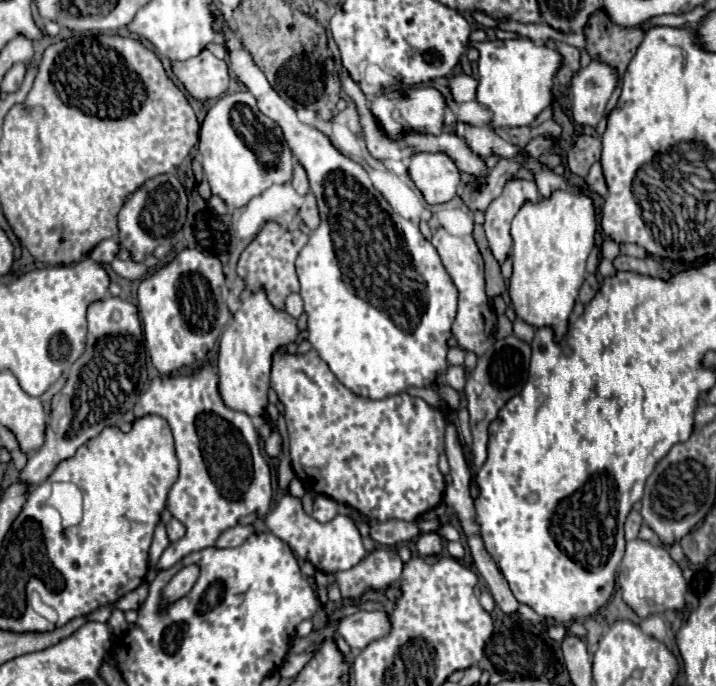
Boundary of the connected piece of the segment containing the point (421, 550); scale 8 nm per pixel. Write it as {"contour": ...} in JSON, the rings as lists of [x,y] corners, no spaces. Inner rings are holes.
{"contour":[[[438,532],[420,534],[420,536],[418,536],[418,542],[416,542],[416,548],[418,548],[418,554],[420,554],[422,558],[440,554],[440,552],[442,552],[442,538],[440,538]]]}

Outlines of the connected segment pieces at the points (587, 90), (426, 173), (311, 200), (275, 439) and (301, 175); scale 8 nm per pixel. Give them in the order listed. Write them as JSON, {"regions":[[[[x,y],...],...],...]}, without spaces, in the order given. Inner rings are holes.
{"regions":[[[[592,60],[586,68],[574,72],[570,80],[574,120],[596,126],[604,116],[606,102],[618,86],[618,80],[618,70],[600,60]]],[[[418,152],[412,156],[408,174],[428,204],[444,204],[456,196],[460,170],[442,152]]],[[[308,192],[304,196],[304,202],[300,206],[300,218],[304,220],[304,224],[310,228],[310,230],[316,230],[318,224],[320,224],[320,216],[318,216],[318,208],[316,208],[316,198]]],[[[274,430],[274,432],[266,438],[264,450],[266,450],[268,456],[276,456],[276,458],[280,458],[280,456],[284,454],[284,446],[282,446],[282,436],[280,436],[280,432]]],[[[300,164],[296,166],[294,176],[296,176],[296,192],[298,192],[300,196],[304,196],[304,194],[308,192],[308,178],[306,178],[306,172],[304,172],[304,168],[302,168]]]]}

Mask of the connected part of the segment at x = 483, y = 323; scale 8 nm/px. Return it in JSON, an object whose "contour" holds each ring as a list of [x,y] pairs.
{"contour":[[[438,228],[434,232],[432,244],[436,246],[444,268],[448,270],[448,274],[452,276],[452,280],[460,292],[458,314],[452,324],[452,334],[456,336],[460,348],[482,356],[492,344],[492,328],[496,322],[496,314],[494,314],[492,306],[488,302],[488,296],[484,292],[484,264],[482,264],[482,256],[478,252],[478,246],[472,236],[452,236],[444,228]]]}

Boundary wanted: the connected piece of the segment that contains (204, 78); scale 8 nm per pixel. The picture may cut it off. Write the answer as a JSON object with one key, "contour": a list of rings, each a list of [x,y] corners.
{"contour":[[[208,50],[186,62],[174,62],[172,68],[196,100],[220,98],[228,90],[228,66]]]}

